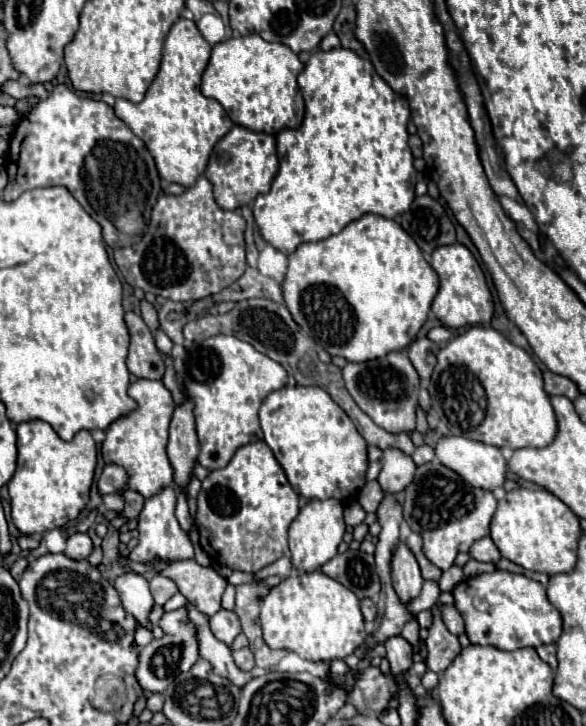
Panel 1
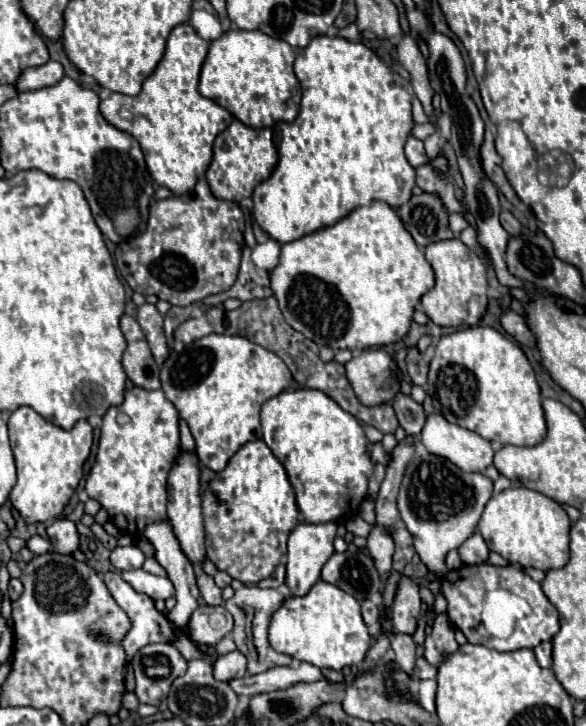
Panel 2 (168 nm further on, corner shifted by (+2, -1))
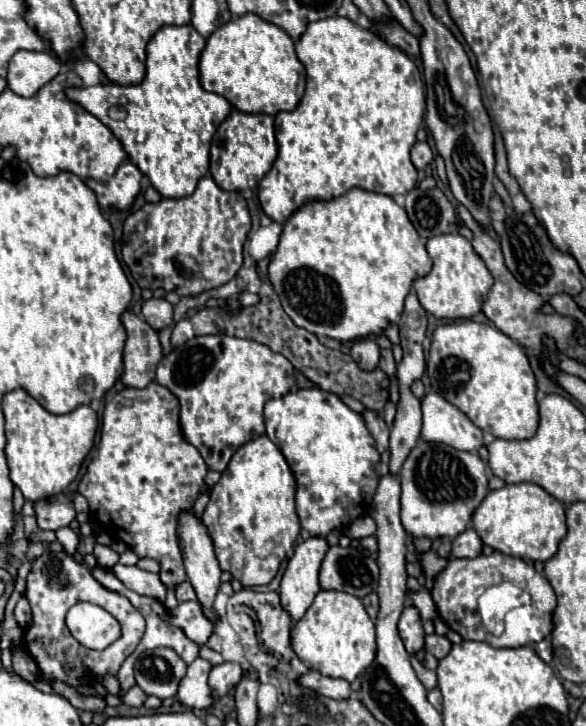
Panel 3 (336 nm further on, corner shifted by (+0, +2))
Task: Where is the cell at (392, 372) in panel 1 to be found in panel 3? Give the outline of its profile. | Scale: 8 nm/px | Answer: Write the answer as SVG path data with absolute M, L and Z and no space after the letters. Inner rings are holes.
M360 339L352 345L350 355L354 361L358 361L358 367L362 371L374 371L380 361L380 347L374 343L374 339Z

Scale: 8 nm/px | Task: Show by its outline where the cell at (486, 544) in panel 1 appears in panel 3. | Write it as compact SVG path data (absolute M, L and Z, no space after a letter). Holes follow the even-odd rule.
M468 527L462 535L458 535L452 543L452 557L478 557L482 553L482 539L478 537L478 533Z

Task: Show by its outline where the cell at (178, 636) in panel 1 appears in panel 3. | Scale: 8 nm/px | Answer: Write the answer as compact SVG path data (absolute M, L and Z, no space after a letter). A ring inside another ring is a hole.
M158 647L144 651L134 665L136 683L146 695L168 699L176 695L178 683L186 673L186 663L174 649Z

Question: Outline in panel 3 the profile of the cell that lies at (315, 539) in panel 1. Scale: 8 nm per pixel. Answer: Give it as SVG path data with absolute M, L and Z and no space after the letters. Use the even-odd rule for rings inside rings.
M308 537L296 545L292 559L288 560L280 585L280 603L290 613L292 621L304 615L320 591L318 571L328 547L326 537Z

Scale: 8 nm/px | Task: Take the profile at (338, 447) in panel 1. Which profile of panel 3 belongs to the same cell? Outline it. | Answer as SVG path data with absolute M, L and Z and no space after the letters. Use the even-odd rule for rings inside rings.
M312 387L290 391L278 399L270 399L264 407L264 419L268 439L282 451L296 477L296 513L300 517L300 525L310 535L328 535L332 529L342 529L350 525L356 517L370 511L370 501L378 487L378 475L374 471L374 465L378 463L380 453L374 447L374 439L362 415L354 413L334 393Z

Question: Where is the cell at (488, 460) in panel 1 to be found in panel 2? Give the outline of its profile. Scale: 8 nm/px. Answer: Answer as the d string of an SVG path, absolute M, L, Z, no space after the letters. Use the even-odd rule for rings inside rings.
M436 412L426 418L420 442L430 454L448 458L464 472L484 472L494 458L494 450L488 440L472 430L444 420L444 416Z

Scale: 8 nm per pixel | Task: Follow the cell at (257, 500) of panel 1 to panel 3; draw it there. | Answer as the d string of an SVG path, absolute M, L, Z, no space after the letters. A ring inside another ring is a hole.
M266 435L244 443L232 455L220 481L212 487L202 521L216 547L220 567L230 571L244 587L270 583L280 563L292 553L300 533L294 495L294 475L280 449Z

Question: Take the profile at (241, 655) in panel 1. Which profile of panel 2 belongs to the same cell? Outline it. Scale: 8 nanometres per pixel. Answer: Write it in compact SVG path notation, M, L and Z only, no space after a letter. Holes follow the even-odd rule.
M234 650L234 652L228 652L228 654L220 656L218 660L214 660L212 668L214 668L214 678L216 680L230 682L234 678L246 676L246 658L244 658L242 652Z

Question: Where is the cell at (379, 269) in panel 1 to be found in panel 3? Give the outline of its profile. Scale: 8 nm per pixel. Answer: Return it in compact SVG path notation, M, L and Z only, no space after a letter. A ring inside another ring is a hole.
M350 189L332 201L308 203L286 221L268 273L286 315L298 327L304 327L318 337L356 341L380 335L388 325L398 323L404 311L404 299L414 281L428 275L430 269L432 259L416 229L410 225L406 211L388 195Z

